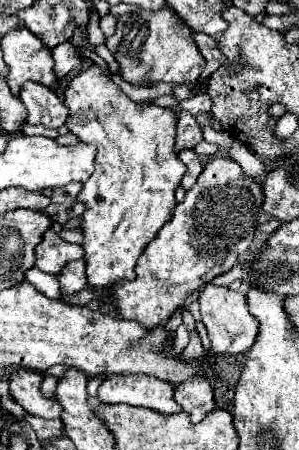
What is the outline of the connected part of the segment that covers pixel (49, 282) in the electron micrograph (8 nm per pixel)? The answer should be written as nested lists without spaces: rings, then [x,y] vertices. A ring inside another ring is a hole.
[[[31,267],[31,269],[27,269],[25,281],[29,281],[31,285],[35,285],[37,291],[41,291],[43,295],[47,295],[51,299],[59,299],[61,297],[59,283],[57,283],[57,277],[55,275],[47,275],[47,273],[39,271],[37,267]]]

